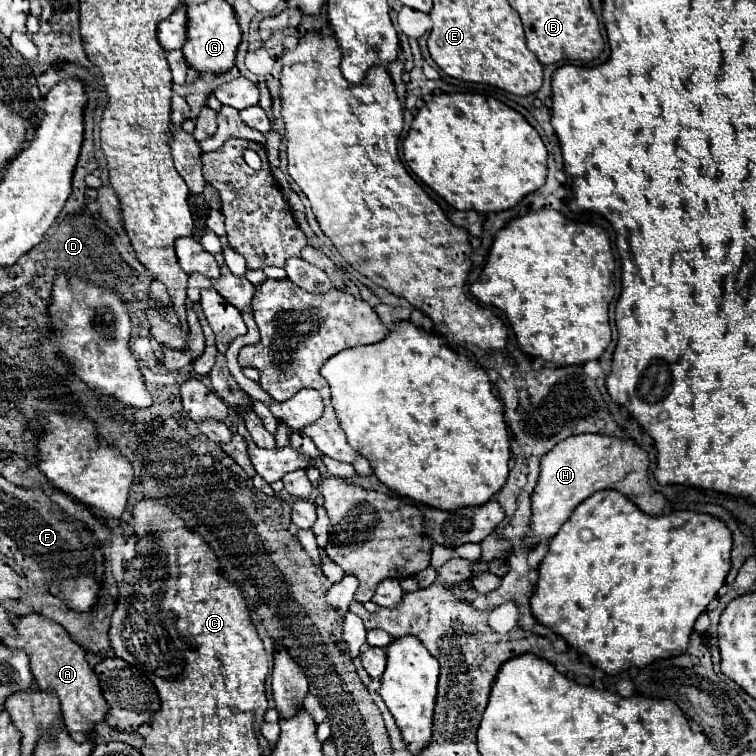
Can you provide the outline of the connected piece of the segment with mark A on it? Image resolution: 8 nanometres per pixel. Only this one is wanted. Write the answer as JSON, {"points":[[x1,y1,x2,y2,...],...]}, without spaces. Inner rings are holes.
{"points":[[31,613,27,617,21,617,19,623,15,623,15,633,3,637,7,647,21,649,31,659,31,673,37,681,37,687,41,691,51,691,61,701,61,711,65,719,65,729,77,743,91,741,91,733,95,731,95,725,105,721,107,715,107,701,103,699,99,681,89,667,85,659,85,651,71,639,71,635,55,621]]}

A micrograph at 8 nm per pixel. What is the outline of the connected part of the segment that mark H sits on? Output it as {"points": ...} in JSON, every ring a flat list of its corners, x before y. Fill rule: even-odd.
{"points":[[581,433,559,441,543,459,539,483,533,491,533,517,529,545,537,545,545,537,553,537,559,527,571,517,575,507,589,495,601,489,615,489,631,497,641,511,659,515,667,503,665,495,653,491,649,485,649,455,633,439,619,439,613,435]]}

